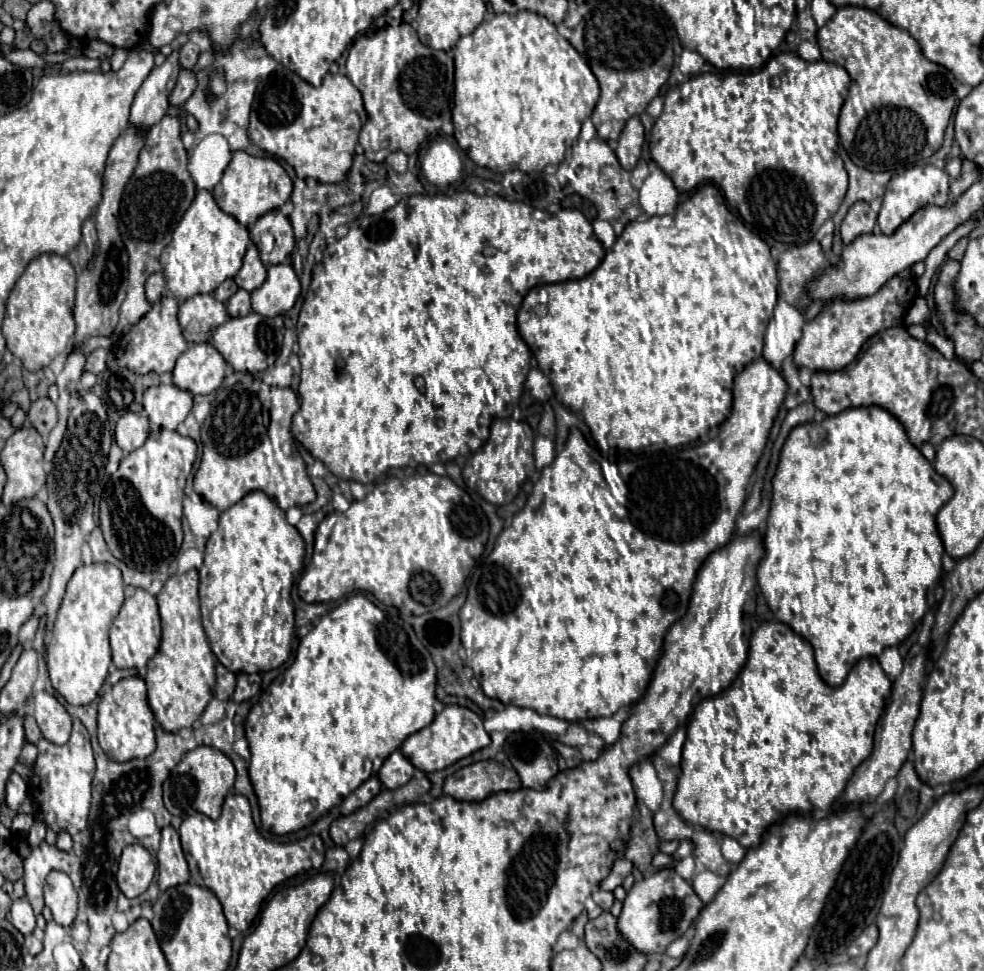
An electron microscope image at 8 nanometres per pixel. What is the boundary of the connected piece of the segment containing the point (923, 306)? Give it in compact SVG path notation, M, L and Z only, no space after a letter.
M917 298L913 302L913 306L909 308L909 314L905 316L905 324L911 326L911 324L923 324L923 320L929 318L929 308L927 308L927 302L923 298Z

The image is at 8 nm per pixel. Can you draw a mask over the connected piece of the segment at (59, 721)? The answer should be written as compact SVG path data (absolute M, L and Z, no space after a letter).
M39 692L33 698L33 716L39 724L41 734L49 742L65 744L71 734L71 716L67 714L65 706L47 692Z

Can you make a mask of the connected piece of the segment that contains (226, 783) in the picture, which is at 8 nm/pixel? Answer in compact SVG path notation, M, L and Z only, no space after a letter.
M199 746L199 748L185 754L185 758L175 768L175 772L179 774L179 778L183 778L183 780L187 780L189 784L195 786L195 798L193 798L191 808L209 816L211 820L217 820L219 814L221 814L225 794L229 792L229 788L233 788L233 782L235 782L233 762L223 752L219 752L211 746Z

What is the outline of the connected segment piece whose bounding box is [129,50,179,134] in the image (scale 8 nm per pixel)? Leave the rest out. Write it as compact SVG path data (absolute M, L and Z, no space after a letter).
M175 50L171 56L167 56L165 64L155 66L147 80L141 84L141 88L135 94L135 100L131 104L131 116L129 122L143 134L149 132L153 124L157 124L167 114L167 98L177 82L179 74L179 52Z

